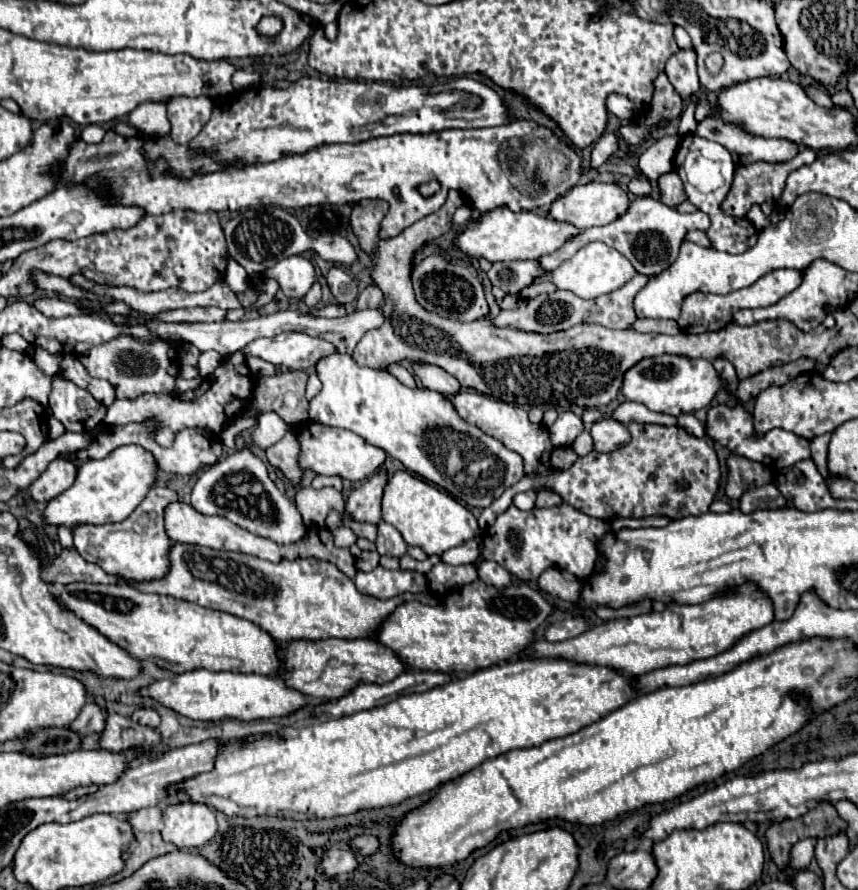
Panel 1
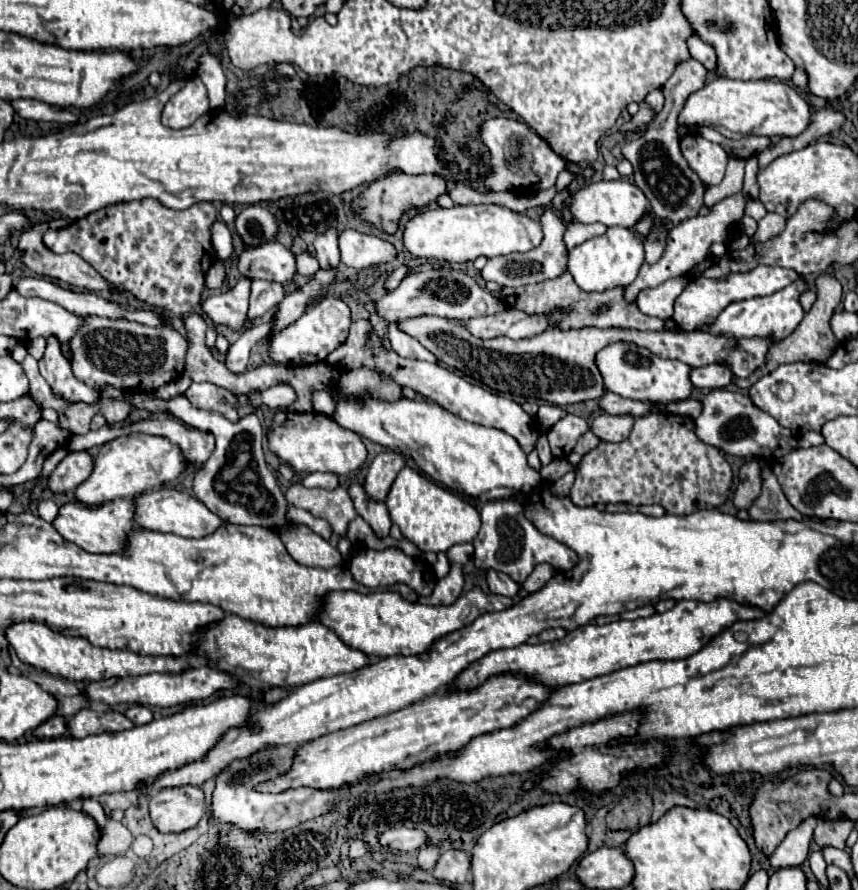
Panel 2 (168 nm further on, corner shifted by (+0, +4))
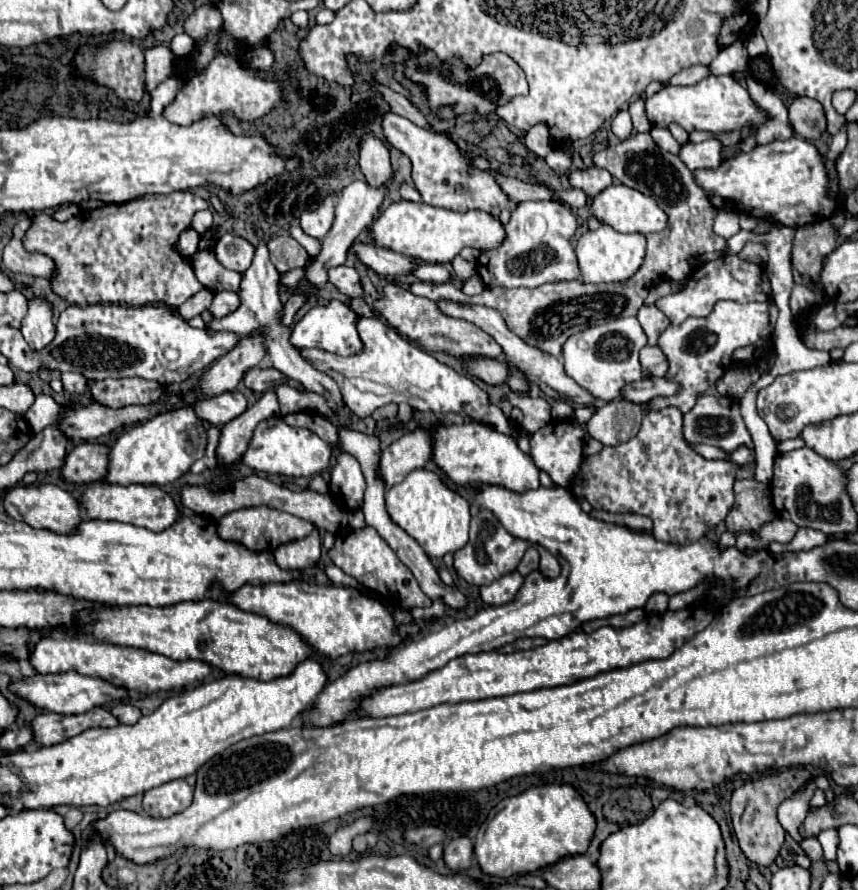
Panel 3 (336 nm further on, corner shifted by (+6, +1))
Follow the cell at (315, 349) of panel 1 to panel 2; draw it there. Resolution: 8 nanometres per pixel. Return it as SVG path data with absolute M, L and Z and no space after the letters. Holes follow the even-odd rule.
M323 296L317 304L309 306L307 312L293 322L289 328L281 330L271 342L269 342L269 354L277 364L285 366L301 366L301 364L313 364L323 362L329 352L339 348L349 334L351 326L351 310L341 298Z

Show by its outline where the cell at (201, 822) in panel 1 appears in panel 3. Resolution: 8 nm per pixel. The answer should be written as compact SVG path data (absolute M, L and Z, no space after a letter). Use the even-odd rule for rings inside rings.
M175 779L165 785L159 785L155 789L145 791L143 797L143 809L147 815L155 819L171 817L191 805L191 787L185 779Z

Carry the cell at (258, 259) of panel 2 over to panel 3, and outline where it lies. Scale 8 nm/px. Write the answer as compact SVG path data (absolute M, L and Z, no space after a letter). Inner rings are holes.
M225 233L217 241L213 251L215 251L217 261L225 269L231 269L237 273L247 271L247 267L253 263L253 257L255 257L255 245L251 245L249 241L237 237L237 235L231 235L231 233Z

